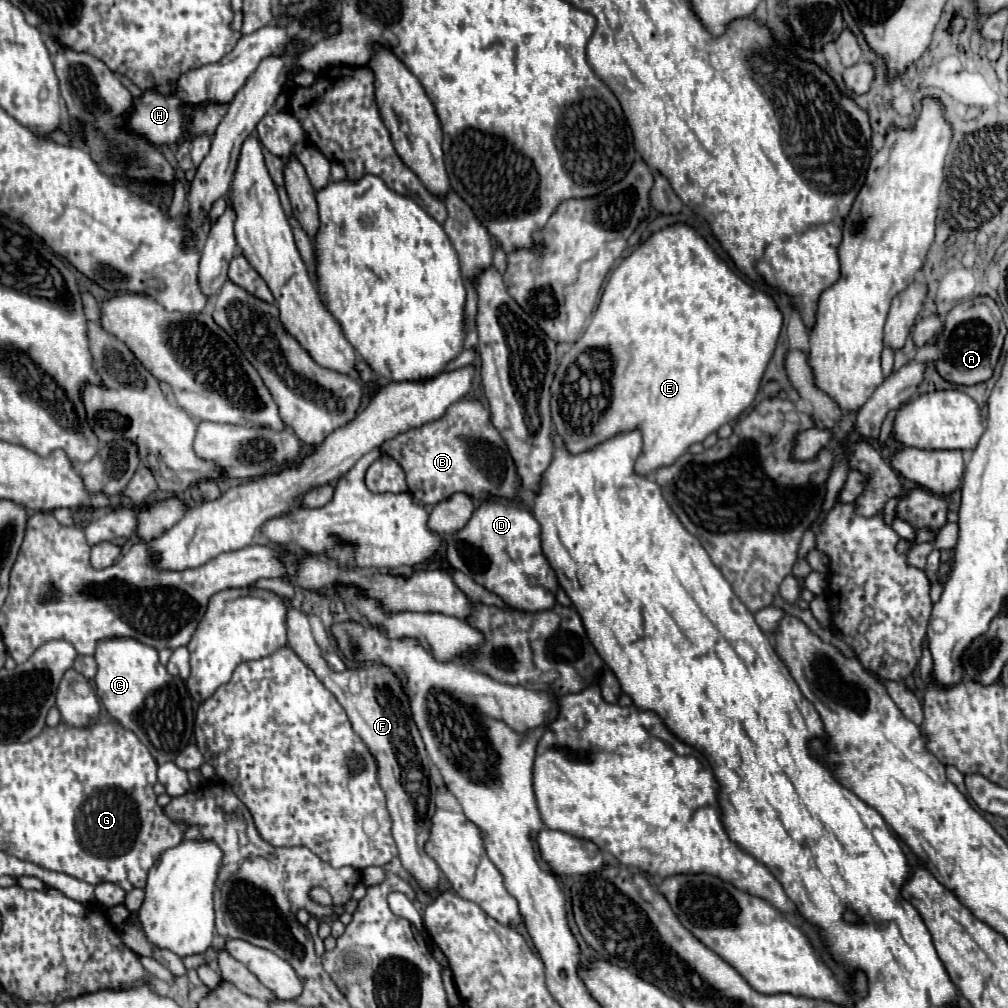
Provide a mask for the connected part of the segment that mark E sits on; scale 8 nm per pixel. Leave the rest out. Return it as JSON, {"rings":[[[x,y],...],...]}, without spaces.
{"rings":[[[676,222],[668,228],[662,228],[654,232],[644,244],[640,244],[628,258],[620,262],[620,266],[612,272],[604,294],[600,298],[600,304],[594,312],[592,322],[588,324],[586,332],[582,338],[570,348],[568,354],[560,360],[560,366],[556,370],[554,382],[552,382],[552,420],[554,420],[554,430],[562,436],[566,448],[576,454],[592,448],[592,444],[600,444],[602,440],[608,440],[620,432],[638,428],[644,438],[644,448],[636,460],[636,472],[638,474],[650,474],[656,468],[672,464],[676,458],[680,458],[692,444],[702,442],[708,434],[716,432],[720,426],[736,420],[748,406],[752,406],[760,380],[764,376],[764,370],[774,354],[778,336],[782,330],[782,312],[776,304],[776,300],[750,284],[746,284],[738,274],[734,274],[728,264],[712,250],[712,246],[704,240],[702,234],[698,234],[692,226]]]}

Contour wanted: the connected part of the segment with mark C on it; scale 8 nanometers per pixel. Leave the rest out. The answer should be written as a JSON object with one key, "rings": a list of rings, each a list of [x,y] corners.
{"rings":[[[106,640],[100,642],[96,648],[96,694],[102,700],[108,714],[118,720],[124,728],[132,730],[142,744],[148,746],[154,760],[158,764],[176,760],[176,756],[188,746],[192,734],[194,734],[194,706],[192,698],[186,690],[186,684],[180,678],[174,678],[166,672],[166,668],[158,662],[158,652],[154,648],[148,648],[146,644],[140,644],[138,640]]]}

